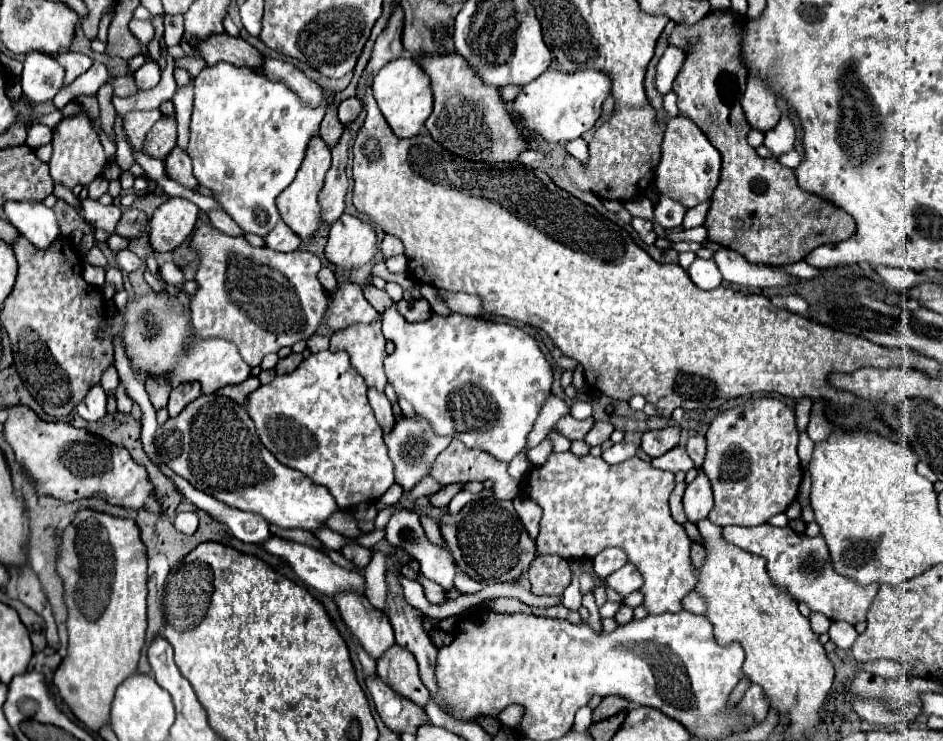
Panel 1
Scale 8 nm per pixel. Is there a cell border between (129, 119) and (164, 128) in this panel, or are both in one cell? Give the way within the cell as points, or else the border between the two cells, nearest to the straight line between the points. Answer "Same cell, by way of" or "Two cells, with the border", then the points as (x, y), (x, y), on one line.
Two cells, with the border (144, 151), (147, 133), (163, 115)

